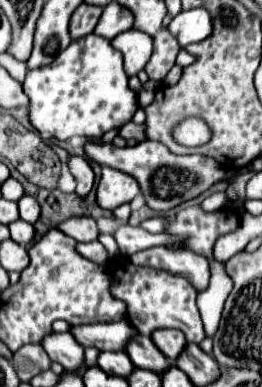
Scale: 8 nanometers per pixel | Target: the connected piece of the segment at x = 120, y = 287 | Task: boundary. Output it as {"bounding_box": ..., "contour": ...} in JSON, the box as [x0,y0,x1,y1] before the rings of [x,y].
{"bounding_box":[107,256,205,344],"contour":[[[127,256],[111,258],[107,262],[107,270],[111,274],[111,296],[125,302],[127,320],[137,332],[149,336],[157,328],[177,328],[185,334],[187,342],[199,344],[205,338],[205,330],[201,328],[201,316],[195,304],[197,290],[189,280],[173,276],[165,270],[135,266]]]}

